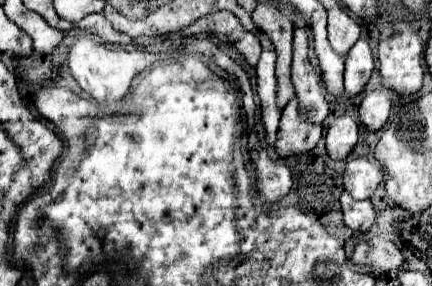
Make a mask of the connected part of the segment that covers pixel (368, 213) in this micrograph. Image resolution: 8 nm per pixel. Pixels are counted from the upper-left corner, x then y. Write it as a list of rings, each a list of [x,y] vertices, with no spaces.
[[[347,191],[341,195],[341,209],[343,209],[343,221],[353,231],[367,231],[375,221],[375,211],[369,199],[357,201]]]

